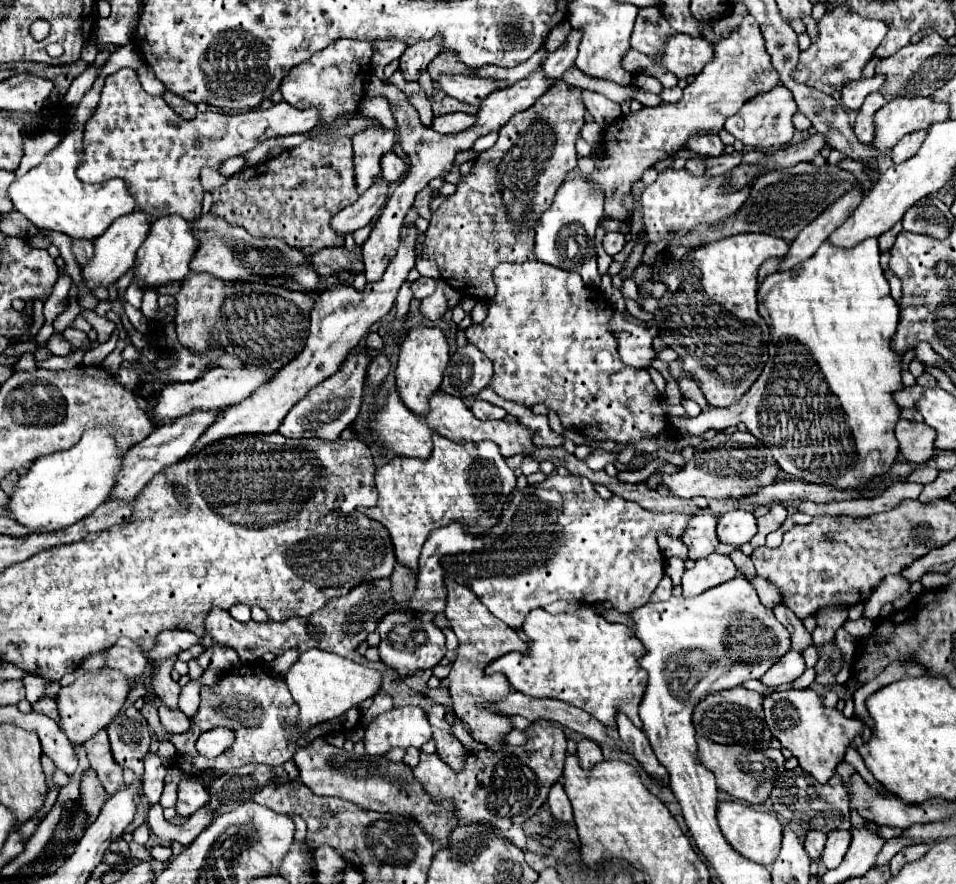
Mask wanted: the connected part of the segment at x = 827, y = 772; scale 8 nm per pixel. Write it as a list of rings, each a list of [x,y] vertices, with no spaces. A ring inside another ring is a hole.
[[[776,689],[770,697],[764,699],[764,713],[772,735],[782,743],[782,747],[792,751],[800,767],[818,783],[828,783],[828,779],[836,775],[836,767],[840,761],[844,761],[846,749],[858,735],[862,735],[864,727],[856,717],[846,719],[838,709],[824,707],[820,695],[812,689]]]

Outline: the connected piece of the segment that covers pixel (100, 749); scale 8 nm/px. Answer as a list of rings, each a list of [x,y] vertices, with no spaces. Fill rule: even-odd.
[[[102,729],[94,739],[86,741],[84,747],[88,751],[90,767],[96,771],[96,775],[98,775],[102,787],[108,791],[108,795],[114,795],[118,789],[122,789],[126,785],[124,777],[122,777],[122,767],[118,767],[118,763],[114,763],[106,731]]]

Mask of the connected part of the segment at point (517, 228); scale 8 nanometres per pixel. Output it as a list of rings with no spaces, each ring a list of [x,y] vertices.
[[[558,79],[532,107],[520,111],[518,115],[512,115],[510,121],[500,129],[496,145],[478,155],[478,159],[472,163],[470,173],[456,183],[456,193],[444,199],[444,203],[432,213],[422,247],[422,259],[436,261],[442,279],[452,289],[462,293],[462,297],[490,301],[496,291],[492,269],[504,261],[524,263],[532,259],[534,227],[540,215],[550,207],[566,175],[576,169],[574,143],[580,135],[586,113],[580,93],[582,89],[570,87],[568,83],[562,83]]]

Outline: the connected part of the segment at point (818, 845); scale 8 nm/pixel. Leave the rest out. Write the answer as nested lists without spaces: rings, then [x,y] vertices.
[[[808,831],[804,835],[804,849],[812,861],[818,861],[822,855],[822,847],[826,845],[826,835],[820,831]]]

